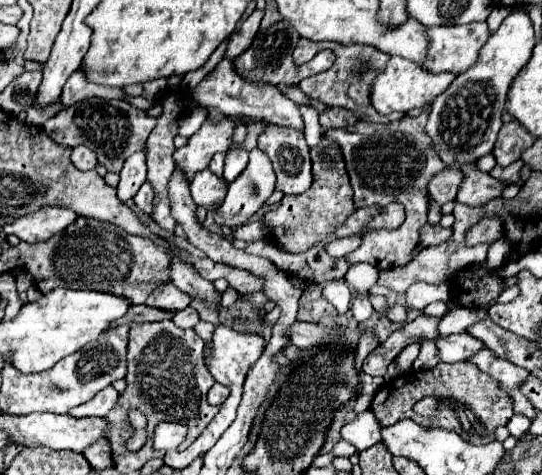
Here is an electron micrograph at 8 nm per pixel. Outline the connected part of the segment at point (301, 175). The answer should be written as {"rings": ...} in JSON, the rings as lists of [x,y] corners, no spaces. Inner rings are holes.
{"rings":[[[266,125],[266,131],[258,137],[258,149],[262,149],[272,161],[276,173],[276,189],[284,195],[300,195],[312,185],[312,163],[310,163],[310,147],[306,145],[304,133],[294,131],[290,127],[274,127]]]}

